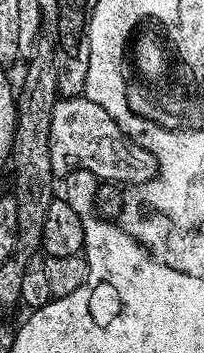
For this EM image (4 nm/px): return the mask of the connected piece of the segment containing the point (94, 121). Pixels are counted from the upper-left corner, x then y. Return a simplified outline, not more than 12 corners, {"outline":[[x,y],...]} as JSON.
{"outline":[[85,97],[59,98],[50,170],[138,175],[143,156]]}

